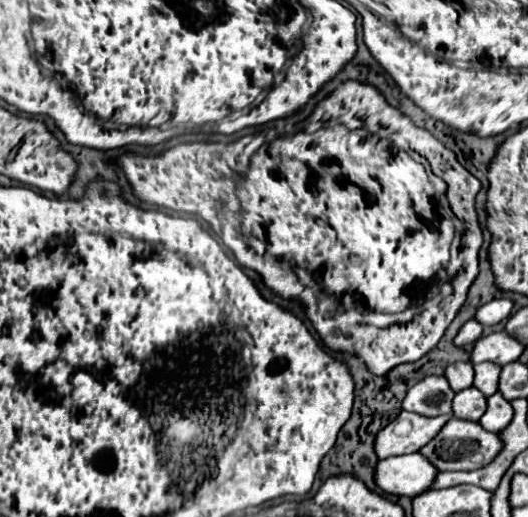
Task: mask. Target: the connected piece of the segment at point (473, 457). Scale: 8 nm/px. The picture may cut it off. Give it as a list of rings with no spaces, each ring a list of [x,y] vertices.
[[[449,418],[445,426],[439,430],[439,434],[425,444],[419,454],[423,454],[439,472],[443,470],[477,470],[489,464],[493,456],[501,450],[501,440],[493,432],[485,432],[477,422],[467,422],[467,420],[457,420]]]

